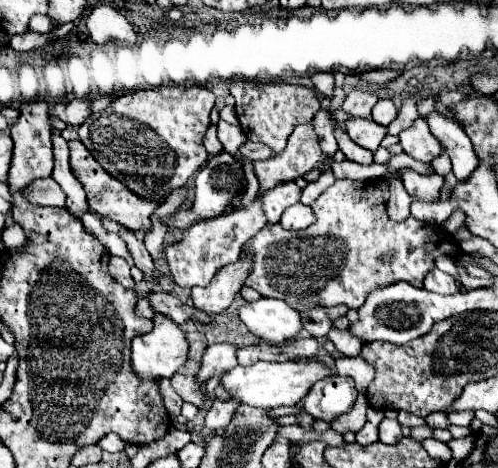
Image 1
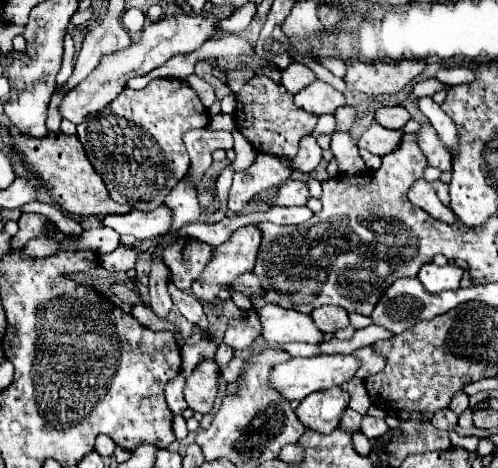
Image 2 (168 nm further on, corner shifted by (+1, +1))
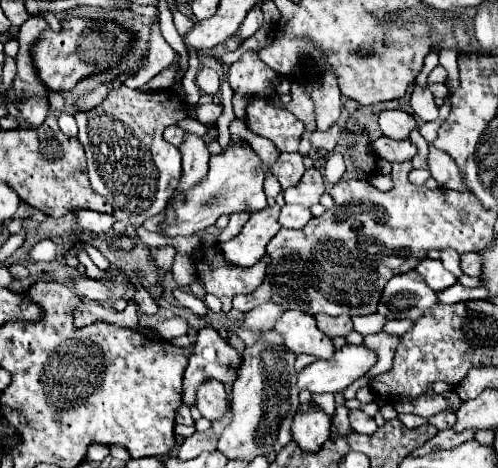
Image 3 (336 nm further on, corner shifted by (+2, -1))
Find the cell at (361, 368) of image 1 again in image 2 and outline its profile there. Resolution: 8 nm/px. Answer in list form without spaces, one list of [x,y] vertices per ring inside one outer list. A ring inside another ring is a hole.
[[[366,346],[366,348],[356,350],[356,352],[354,352],[354,356],[362,360],[362,368],[356,372],[356,376],[358,376],[358,378],[362,378],[362,380],[364,380],[364,378],[368,378],[370,374],[380,372],[380,370],[386,366],[386,358],[384,358],[382,354],[374,352],[374,348],[372,348],[372,346]]]

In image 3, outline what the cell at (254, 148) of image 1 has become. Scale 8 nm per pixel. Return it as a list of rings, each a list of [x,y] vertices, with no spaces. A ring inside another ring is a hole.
[[[171,126],[171,128],[165,130],[165,140],[167,140],[167,142],[173,142],[173,144],[183,144],[185,134],[187,134],[187,132],[181,130],[179,126]]]

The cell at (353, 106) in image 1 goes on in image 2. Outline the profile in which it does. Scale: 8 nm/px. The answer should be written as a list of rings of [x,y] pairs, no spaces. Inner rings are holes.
[[[342,106],[334,112],[336,118],[336,130],[334,132],[348,132],[352,124],[356,122],[356,110],[352,106]]]

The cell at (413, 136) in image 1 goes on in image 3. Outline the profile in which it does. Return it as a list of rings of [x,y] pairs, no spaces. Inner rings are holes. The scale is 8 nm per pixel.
[[[429,144],[429,160],[427,162],[431,168],[431,176],[439,182],[441,188],[459,190],[459,192],[465,190],[465,186],[461,182],[461,172],[457,170],[457,164],[453,162],[453,158],[447,152]]]

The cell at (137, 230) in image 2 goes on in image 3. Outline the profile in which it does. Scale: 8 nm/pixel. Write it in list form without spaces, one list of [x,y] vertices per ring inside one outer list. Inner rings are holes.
[[[79,210],[77,212],[77,222],[85,232],[95,232],[95,234],[107,234],[117,218],[113,214],[101,214],[93,210]]]

